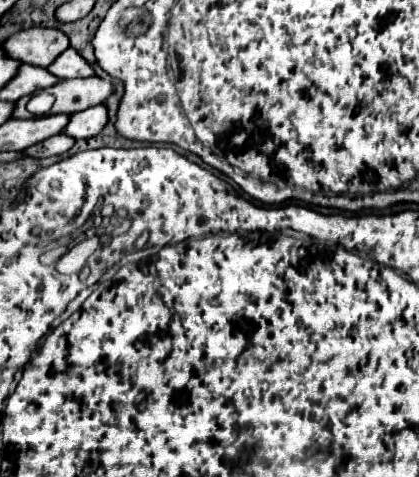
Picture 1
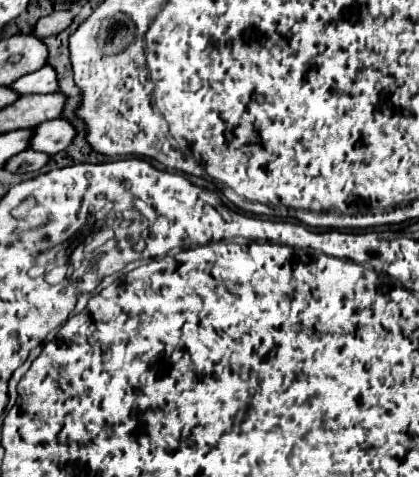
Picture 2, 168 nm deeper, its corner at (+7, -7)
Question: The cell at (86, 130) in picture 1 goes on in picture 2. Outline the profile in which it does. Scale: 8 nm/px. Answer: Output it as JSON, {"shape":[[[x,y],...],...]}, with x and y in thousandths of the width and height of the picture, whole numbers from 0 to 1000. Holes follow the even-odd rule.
{"shape":[[[124,249],[105,254],[105,262],[86,266],[86,279],[72,296],[72,312],[100,317],[115,325],[134,325],[153,317],[181,287],[181,266],[162,249]]]}

